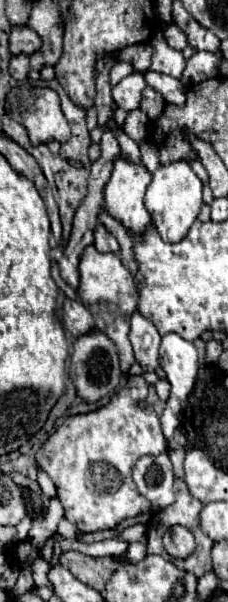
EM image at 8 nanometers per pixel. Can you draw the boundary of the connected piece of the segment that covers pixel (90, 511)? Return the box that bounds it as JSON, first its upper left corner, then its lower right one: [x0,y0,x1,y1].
[35,376,167,532]

